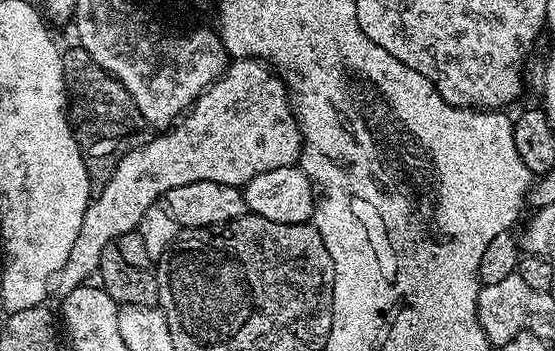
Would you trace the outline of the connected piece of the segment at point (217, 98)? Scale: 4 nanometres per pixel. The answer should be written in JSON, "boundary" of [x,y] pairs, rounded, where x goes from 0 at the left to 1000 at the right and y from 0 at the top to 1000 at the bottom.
{"boundary":[[[468,165],[414,174],[404,211],[355,276],[355,288],[341,305],[332,333],[310,365],[285,382],[290,382],[285,393],[283,385],[270,390],[259,416],[229,433],[229,444],[214,456],[200,513],[193,513],[184,541],[173,544],[150,615],[150,650],[142,650],[142,672],[135,672],[128,729],[121,729],[121,752],[106,764],[92,806],[101,835],[105,826],[105,840],[115,843],[135,821],[155,812],[166,795],[160,789],[175,781],[186,707],[205,698],[214,672],[249,652],[261,607],[274,587],[285,584],[286,567],[308,547],[308,536],[323,536],[323,524],[351,524],[359,513],[380,513],[387,524],[434,536],[467,490],[537,470],[542,444],[542,370],[535,362],[535,336],[524,319],[524,279],[517,248],[492,191],[472,177]]]}

